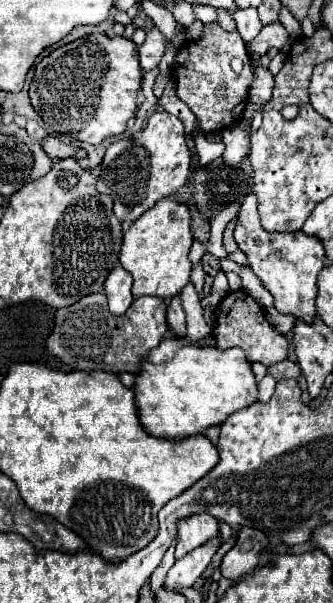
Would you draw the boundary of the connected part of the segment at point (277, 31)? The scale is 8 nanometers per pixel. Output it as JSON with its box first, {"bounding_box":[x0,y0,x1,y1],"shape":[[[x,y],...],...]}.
{"bounding_box":[246,21,288,55],"shape":[[[276,21],[272,25],[264,25],[258,37],[246,45],[246,49],[250,55],[264,55],[270,47],[282,49],[286,41],[288,41],[288,31]]]}

